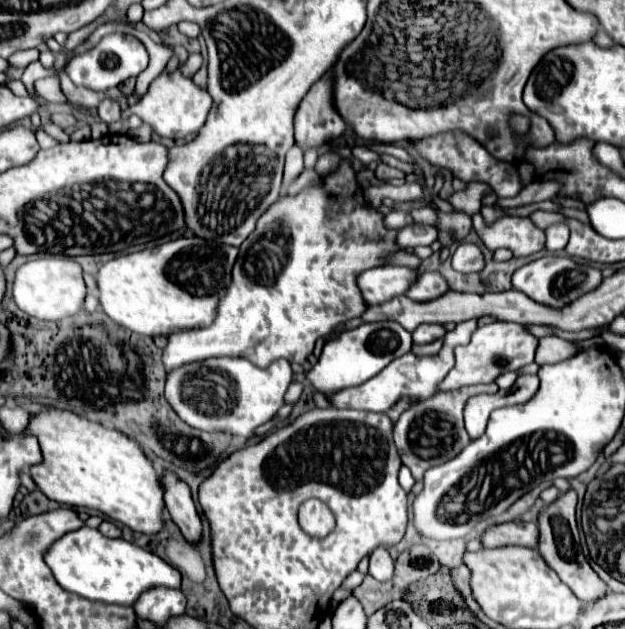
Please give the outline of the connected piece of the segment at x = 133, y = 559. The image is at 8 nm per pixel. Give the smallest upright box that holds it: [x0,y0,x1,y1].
[45,527,181,607]

